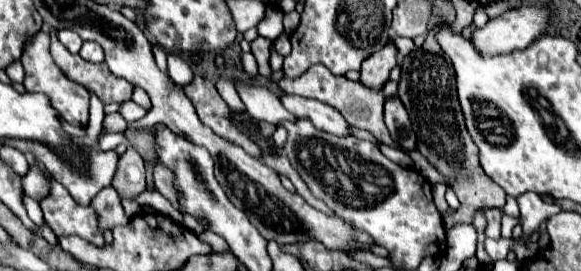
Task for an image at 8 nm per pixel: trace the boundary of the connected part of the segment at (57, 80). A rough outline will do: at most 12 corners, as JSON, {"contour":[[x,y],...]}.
{"contour":[[49,34],[25,46],[27,92],[43,92],[73,126],[89,122],[89,90],[49,54]]}

